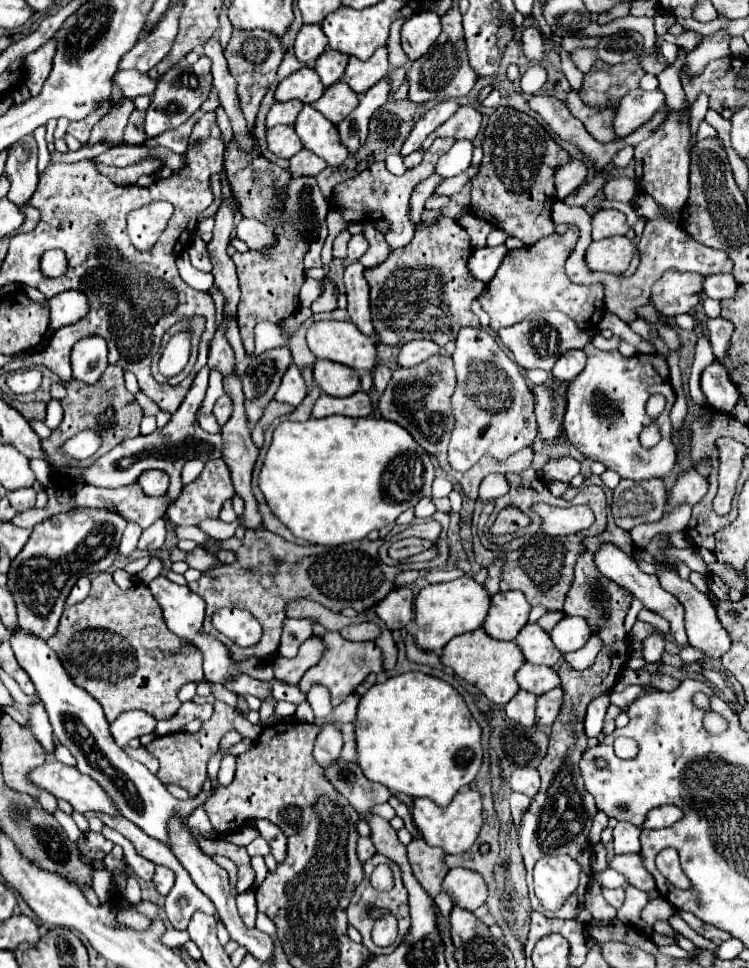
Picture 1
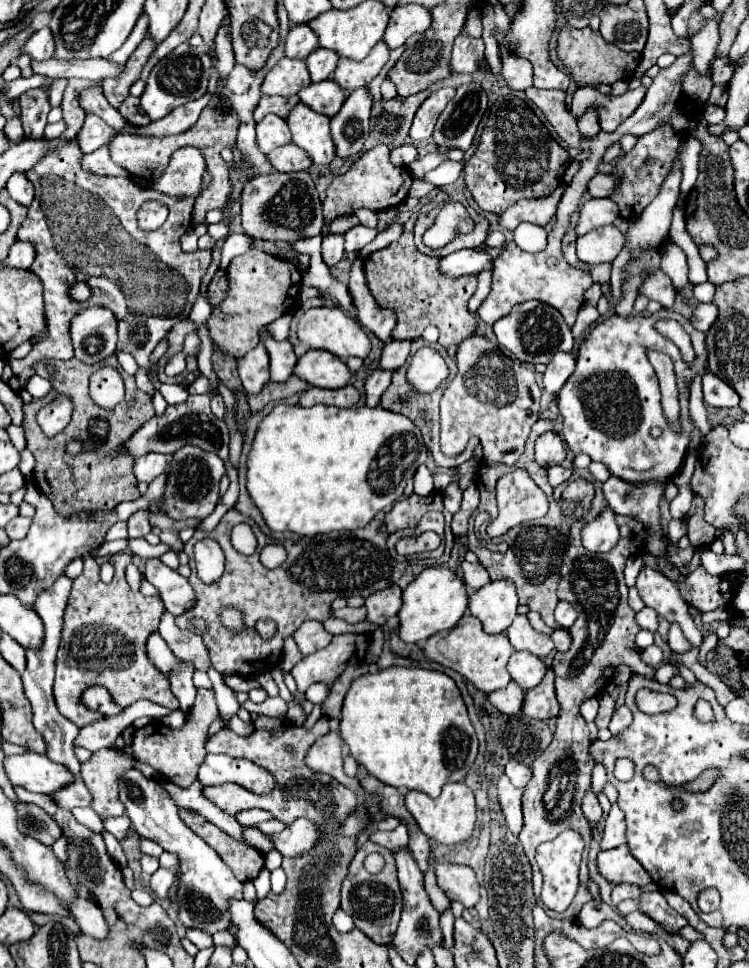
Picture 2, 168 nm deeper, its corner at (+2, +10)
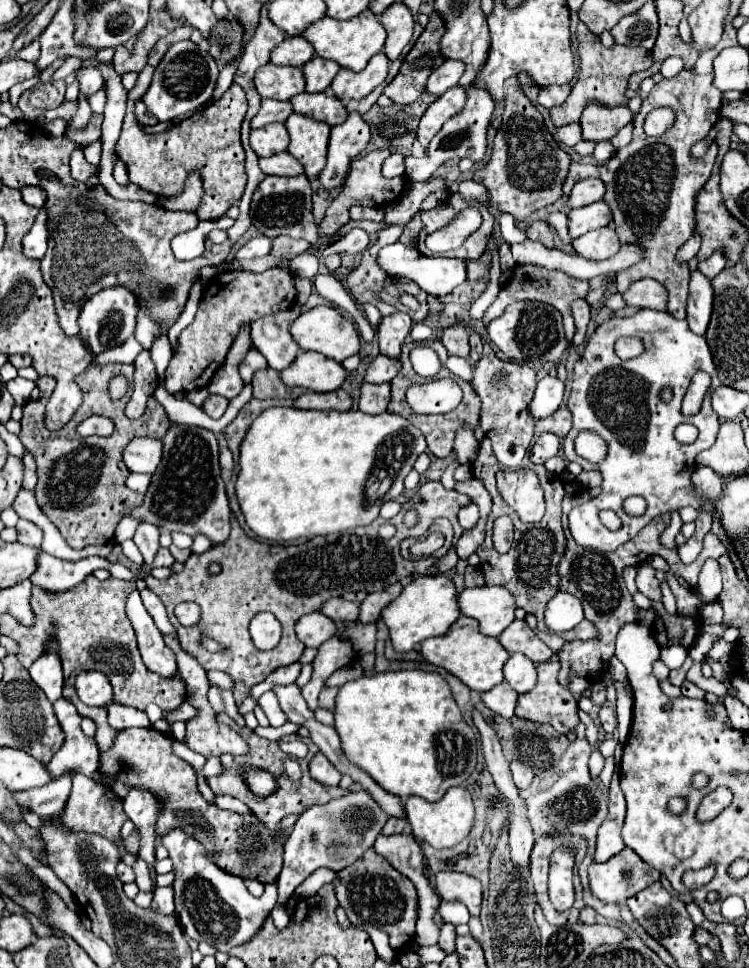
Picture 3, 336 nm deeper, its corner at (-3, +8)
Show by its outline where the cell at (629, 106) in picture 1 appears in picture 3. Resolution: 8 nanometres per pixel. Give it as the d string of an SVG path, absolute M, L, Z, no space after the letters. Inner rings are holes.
M587 104L581 116L581 130L583 140L589 142L601 142L611 140L625 124L633 120L633 114L627 106L619 108L603 108L601 104Z

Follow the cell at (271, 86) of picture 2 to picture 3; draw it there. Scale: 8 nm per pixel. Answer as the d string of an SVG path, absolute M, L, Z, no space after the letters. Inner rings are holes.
M265 64L255 72L255 88L261 98L273 100L289 100L291 96L305 90L305 80L301 68L279 68L273 64Z

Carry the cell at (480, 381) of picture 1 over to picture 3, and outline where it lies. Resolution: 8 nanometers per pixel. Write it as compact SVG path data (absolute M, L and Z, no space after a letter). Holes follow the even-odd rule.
M483 356L473 368L473 388L481 398L481 428L493 442L497 460L507 468L519 468L533 438L535 420L527 412L527 404L535 392L537 376L527 364L505 362L497 356Z

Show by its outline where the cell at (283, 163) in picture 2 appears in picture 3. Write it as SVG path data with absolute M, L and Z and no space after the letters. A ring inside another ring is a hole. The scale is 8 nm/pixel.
M279 152L269 158L259 158L259 168L265 174L279 174L279 176L303 174L303 166L289 152Z

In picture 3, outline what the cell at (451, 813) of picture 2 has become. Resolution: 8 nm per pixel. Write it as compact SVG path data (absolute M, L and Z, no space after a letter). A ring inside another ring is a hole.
M455 786L449 788L449 792L439 800L439 802L427 802L423 798L411 796L405 800L405 816L407 822L413 828L413 836L417 840L423 840L427 844L431 844L433 848L449 848L459 844L471 830L473 826L473 804L471 804L471 794L467 792L467 788Z

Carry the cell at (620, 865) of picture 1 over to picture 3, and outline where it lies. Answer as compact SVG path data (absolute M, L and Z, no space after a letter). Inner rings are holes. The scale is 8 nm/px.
M623 848L603 864L593 862L589 866L591 892L605 904L619 904L655 880L659 880L659 872L635 856L631 848Z

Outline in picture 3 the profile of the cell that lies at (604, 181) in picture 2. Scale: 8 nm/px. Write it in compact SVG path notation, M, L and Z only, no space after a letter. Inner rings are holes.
M585 178L581 182L577 182L565 202L567 208L581 208L581 206L587 206L591 202L597 202L603 198L603 192L605 192L605 184L601 180L595 180L595 178Z

